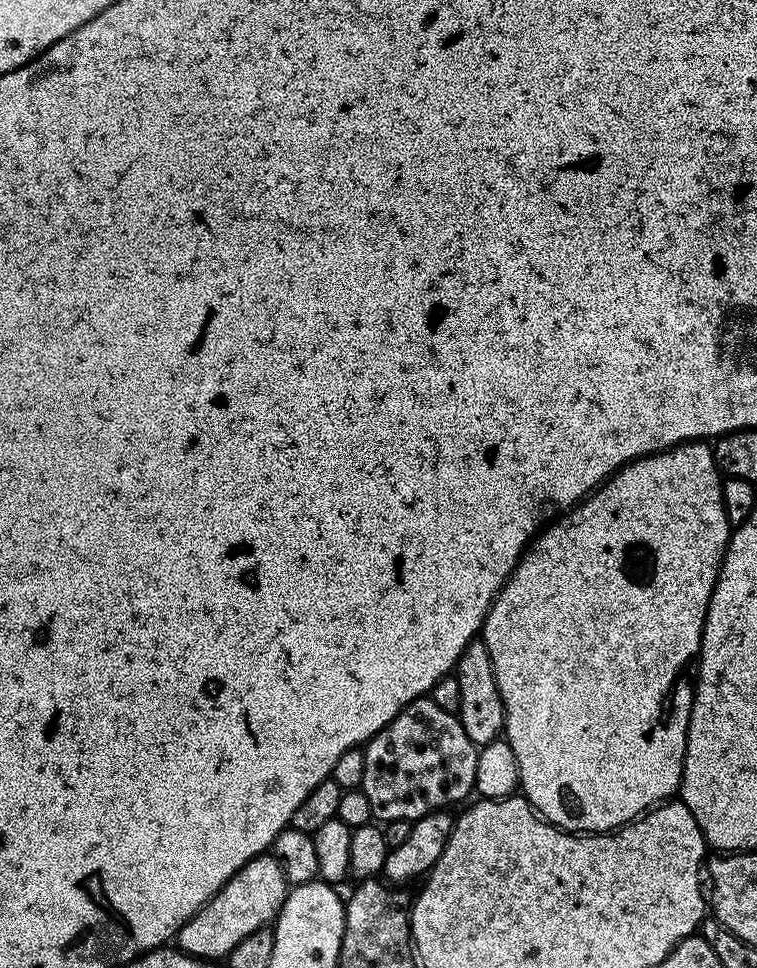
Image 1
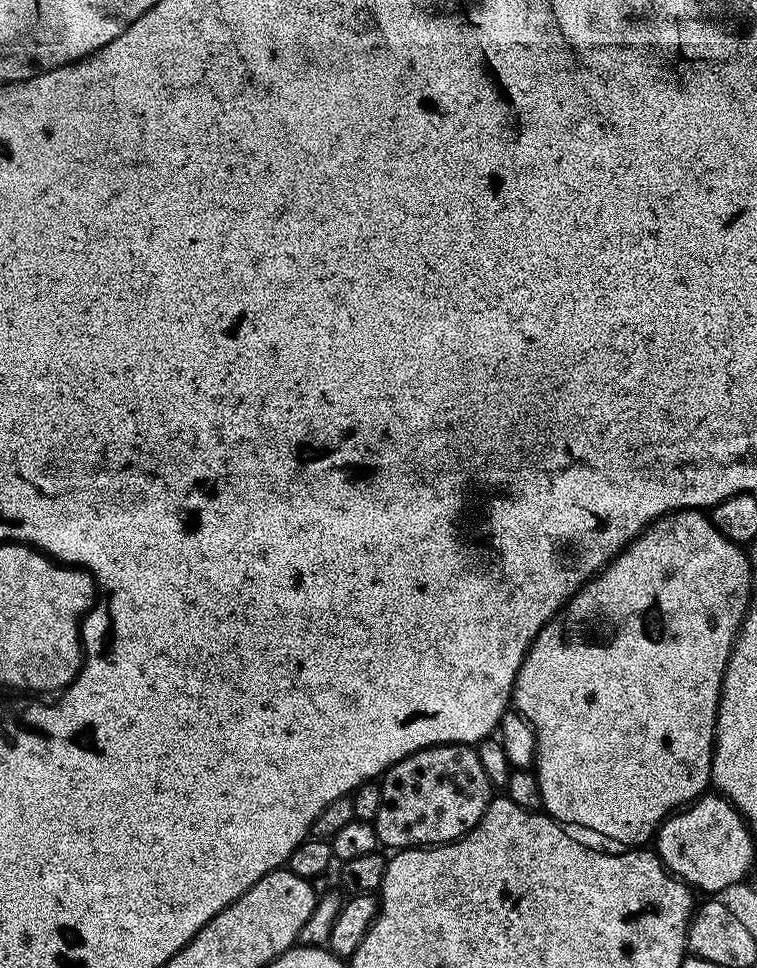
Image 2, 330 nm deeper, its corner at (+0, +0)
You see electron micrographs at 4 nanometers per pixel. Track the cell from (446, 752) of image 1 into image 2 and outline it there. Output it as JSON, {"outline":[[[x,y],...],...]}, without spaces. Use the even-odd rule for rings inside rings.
{"outline":[[[442,744],[413,752],[384,773],[374,823],[376,839],[391,850],[446,844],[465,836],[486,810],[488,772],[475,747]]]}

